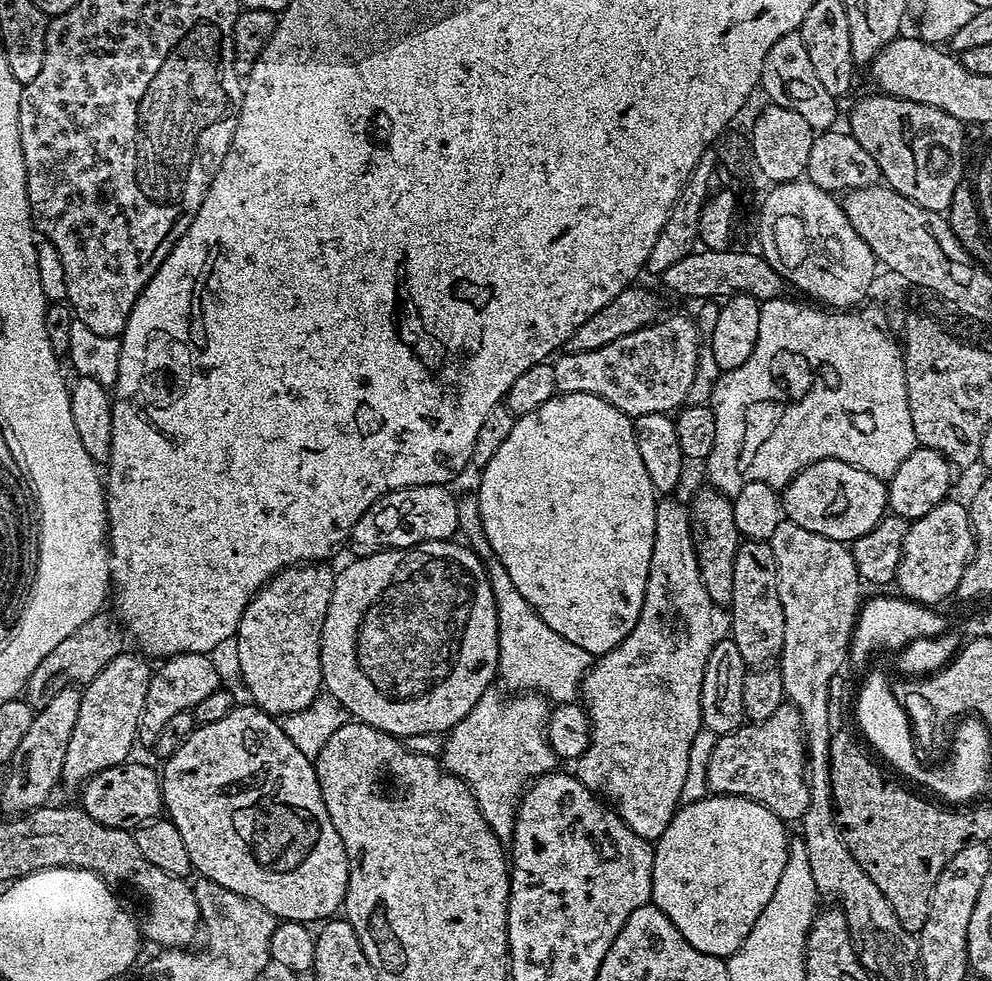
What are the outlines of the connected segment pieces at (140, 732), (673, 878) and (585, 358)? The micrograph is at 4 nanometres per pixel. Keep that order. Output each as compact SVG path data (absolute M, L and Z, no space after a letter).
M180 652L177 656L167 657L161 668L157 667L150 678L150 690L146 690L146 706L142 706L142 714L138 718L137 741L142 745L155 745L159 732L174 714L190 712L203 702L214 690L222 687L220 672L212 661L211 655L203 652Z
M709 794L704 799L676 809L670 826L655 841L652 853L651 903L678 926L678 934L702 950L702 954L730 957L746 942L746 934L754 930L758 914L766 910L766 902L774 898L774 889L786 866L790 835L785 821L775 816L764 804L741 796Z
M691 315L667 316L634 334L626 334L626 338L610 342L610 346L589 352L564 352L557 355L554 360L554 386L557 393L594 394L610 402L610 406L614 406L619 412L625 412L633 418L642 414L675 413L687 401L690 386L694 386L702 333Z

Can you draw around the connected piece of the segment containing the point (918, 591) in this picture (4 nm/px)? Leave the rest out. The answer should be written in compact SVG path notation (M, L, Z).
M955 498L944 500L938 506L934 506L934 510L930 510L930 514L911 521L908 525L908 533L904 539L900 565L894 581L895 587L900 587L899 595L920 604L939 605L939 600L946 599L952 591L955 593L959 589L960 579L964 577L964 570L968 567L975 551L976 537L972 530L972 520L968 517L967 507L963 503L960 505Z

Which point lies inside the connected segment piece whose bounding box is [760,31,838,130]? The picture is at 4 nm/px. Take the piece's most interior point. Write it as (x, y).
(788, 77)

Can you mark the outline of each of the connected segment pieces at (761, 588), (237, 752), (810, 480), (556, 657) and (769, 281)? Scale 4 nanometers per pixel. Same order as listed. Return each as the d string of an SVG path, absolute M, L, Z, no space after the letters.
M741 539L734 558L734 594L730 605L730 639L738 646L745 665L768 666L779 657L786 638L786 618L778 594L778 558L766 540Z
M237 706L230 710L230 714L226 714L226 718L218 718L218 722L210 722L209 724L201 724L195 728L190 734L190 738L186 738L186 742L182 742L182 747L174 750L172 756L167 757L163 761L164 772L159 773L160 789L164 795L163 811L166 813L167 819L174 822L174 826L178 826L178 834L182 834L182 842L186 842L186 850L190 853L190 862L193 869L199 873L203 879L210 882L218 882L218 886L222 886L226 890L234 890L234 894L242 894L242 898L250 898L254 902L258 902L258 906L266 906L266 910L270 910L270 914L276 916L277 921L281 920L298 920L301 922L323 922L329 918L335 917L341 911L344 903L344 895L348 889L348 859L346 858L346 850L342 846L342 838L338 838L338 830L334 830L334 822L330 822L330 814L326 814L326 802L322 802L322 790L318 786L318 778L316 777L316 765L313 761L306 758L306 754L302 754L302 750L298 750L298 746L294 746L294 742L290 742L290 738L286 738L286 734L282 730L280 720L277 717L270 716L261 708L255 706Z
M819 460L799 472L782 492L782 511L802 530L851 542L870 534L889 511L888 485L883 479L841 460Z
M466 494L464 496L460 496L457 499L458 506L458 530L459 533L463 536L466 536L465 541L467 545L472 549L472 551L476 554L477 557L485 564L485 568L488 574L488 581L491 584L491 592L494 594L495 604L496 604L496 617L498 618L498 626L499 626L499 666L497 668L497 675L499 679L503 680L506 687L510 688L509 691L518 693L518 694L539 694L545 698L547 698L553 705L559 704L571 704L573 701L577 699L578 689L581 687L582 681L586 675L588 675L589 668L592 667L594 663L594 658L589 654L586 650L582 650L582 646L574 646L574 642L566 642L566 638L562 638L562 634L554 634L554 630L550 630L550 626L546 626L546 622L542 622L542 618L537 614L532 607L526 602L526 600L522 597L522 594L518 592L518 590L514 587L514 582L510 579L510 574L507 573L506 568L502 566L502 562L498 562L496 555L494 554L493 547L490 546L489 539L486 538L485 532L482 530L482 522L481 522L481 508L480 508L480 499L475 494Z
M709 248L694 250L686 254L686 258L674 262L670 270L659 273L658 280L664 283L666 291L673 292L676 296L697 296L697 301L700 302L709 298L735 296L738 292L744 292L761 302L785 295L786 282L759 251L736 251L719 252Z

